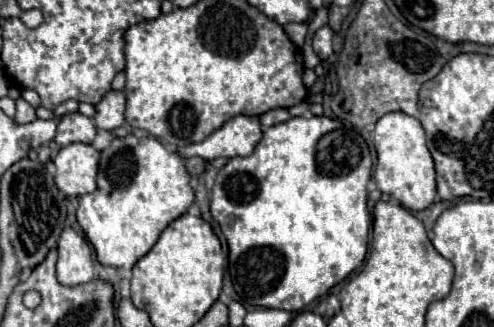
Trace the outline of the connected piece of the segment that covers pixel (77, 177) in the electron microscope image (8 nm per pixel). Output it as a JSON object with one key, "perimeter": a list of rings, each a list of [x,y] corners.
{"perimeter":[[[71,143],[55,157],[57,177],[55,183],[67,197],[81,197],[95,191],[99,169],[99,151],[93,145]]]}

